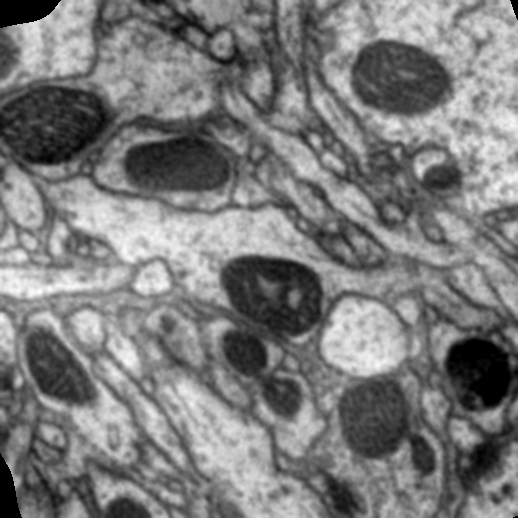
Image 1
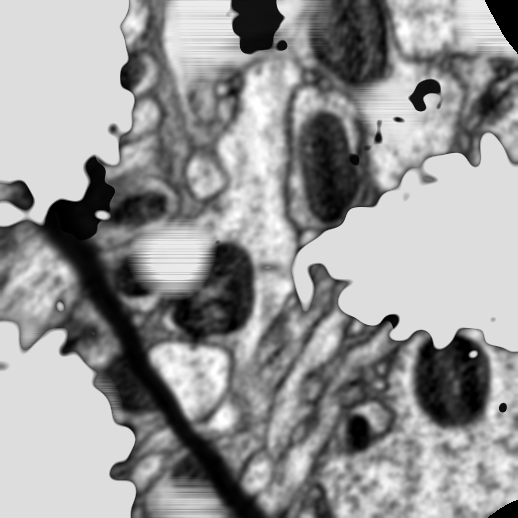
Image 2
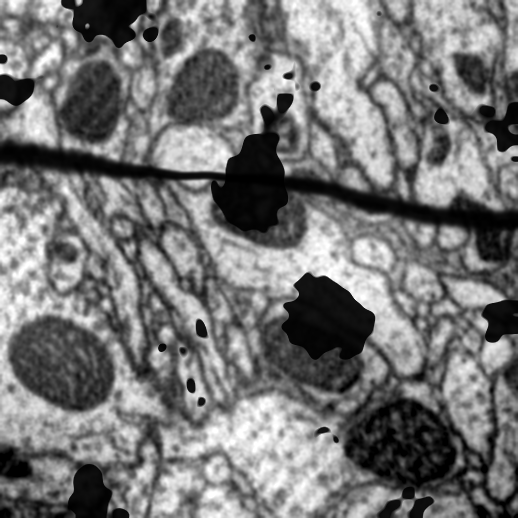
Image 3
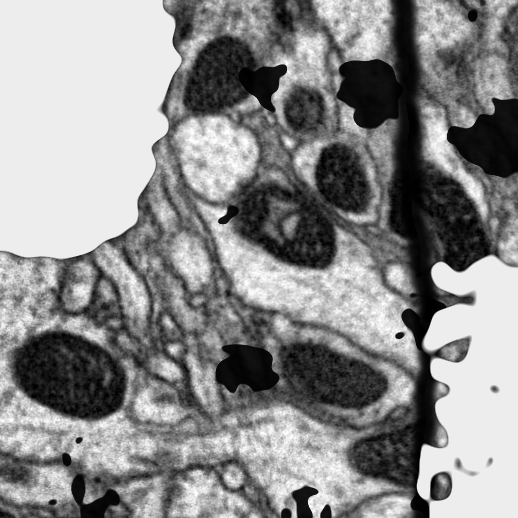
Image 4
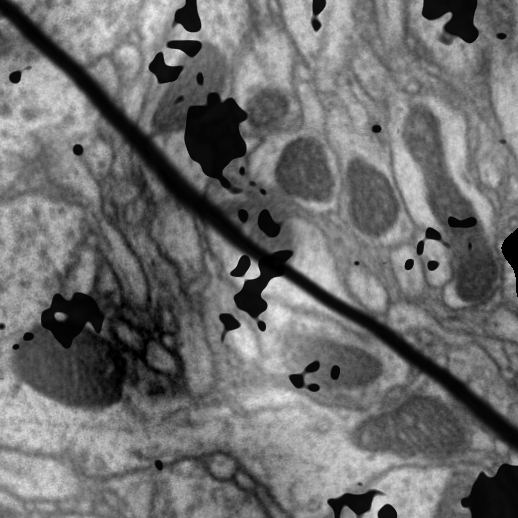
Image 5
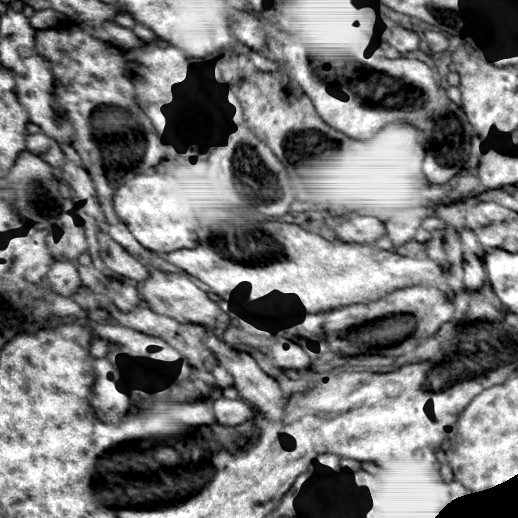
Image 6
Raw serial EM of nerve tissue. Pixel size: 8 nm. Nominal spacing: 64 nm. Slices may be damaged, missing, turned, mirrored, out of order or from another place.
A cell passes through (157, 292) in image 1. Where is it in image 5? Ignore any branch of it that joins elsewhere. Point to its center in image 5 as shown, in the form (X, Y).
(373, 294)

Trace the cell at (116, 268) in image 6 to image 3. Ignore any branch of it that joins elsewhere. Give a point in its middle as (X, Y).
(153, 209)

